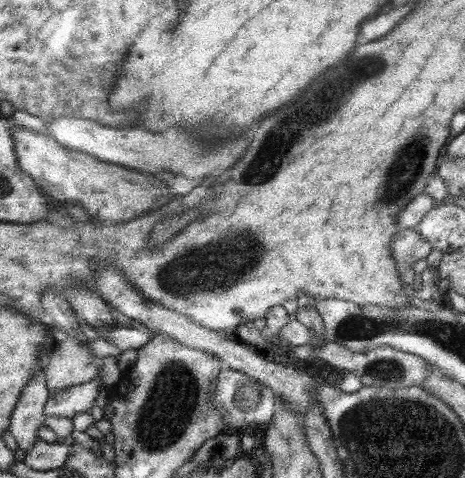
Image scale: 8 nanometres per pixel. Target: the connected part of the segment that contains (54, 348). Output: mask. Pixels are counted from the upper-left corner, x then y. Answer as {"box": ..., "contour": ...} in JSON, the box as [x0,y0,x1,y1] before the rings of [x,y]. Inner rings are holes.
{"box":[43,337,98,397],"contour":[[[64,337],[51,346],[48,363],[43,369],[48,397],[67,387],[91,381],[97,376],[98,359],[81,347],[77,339]]]}

